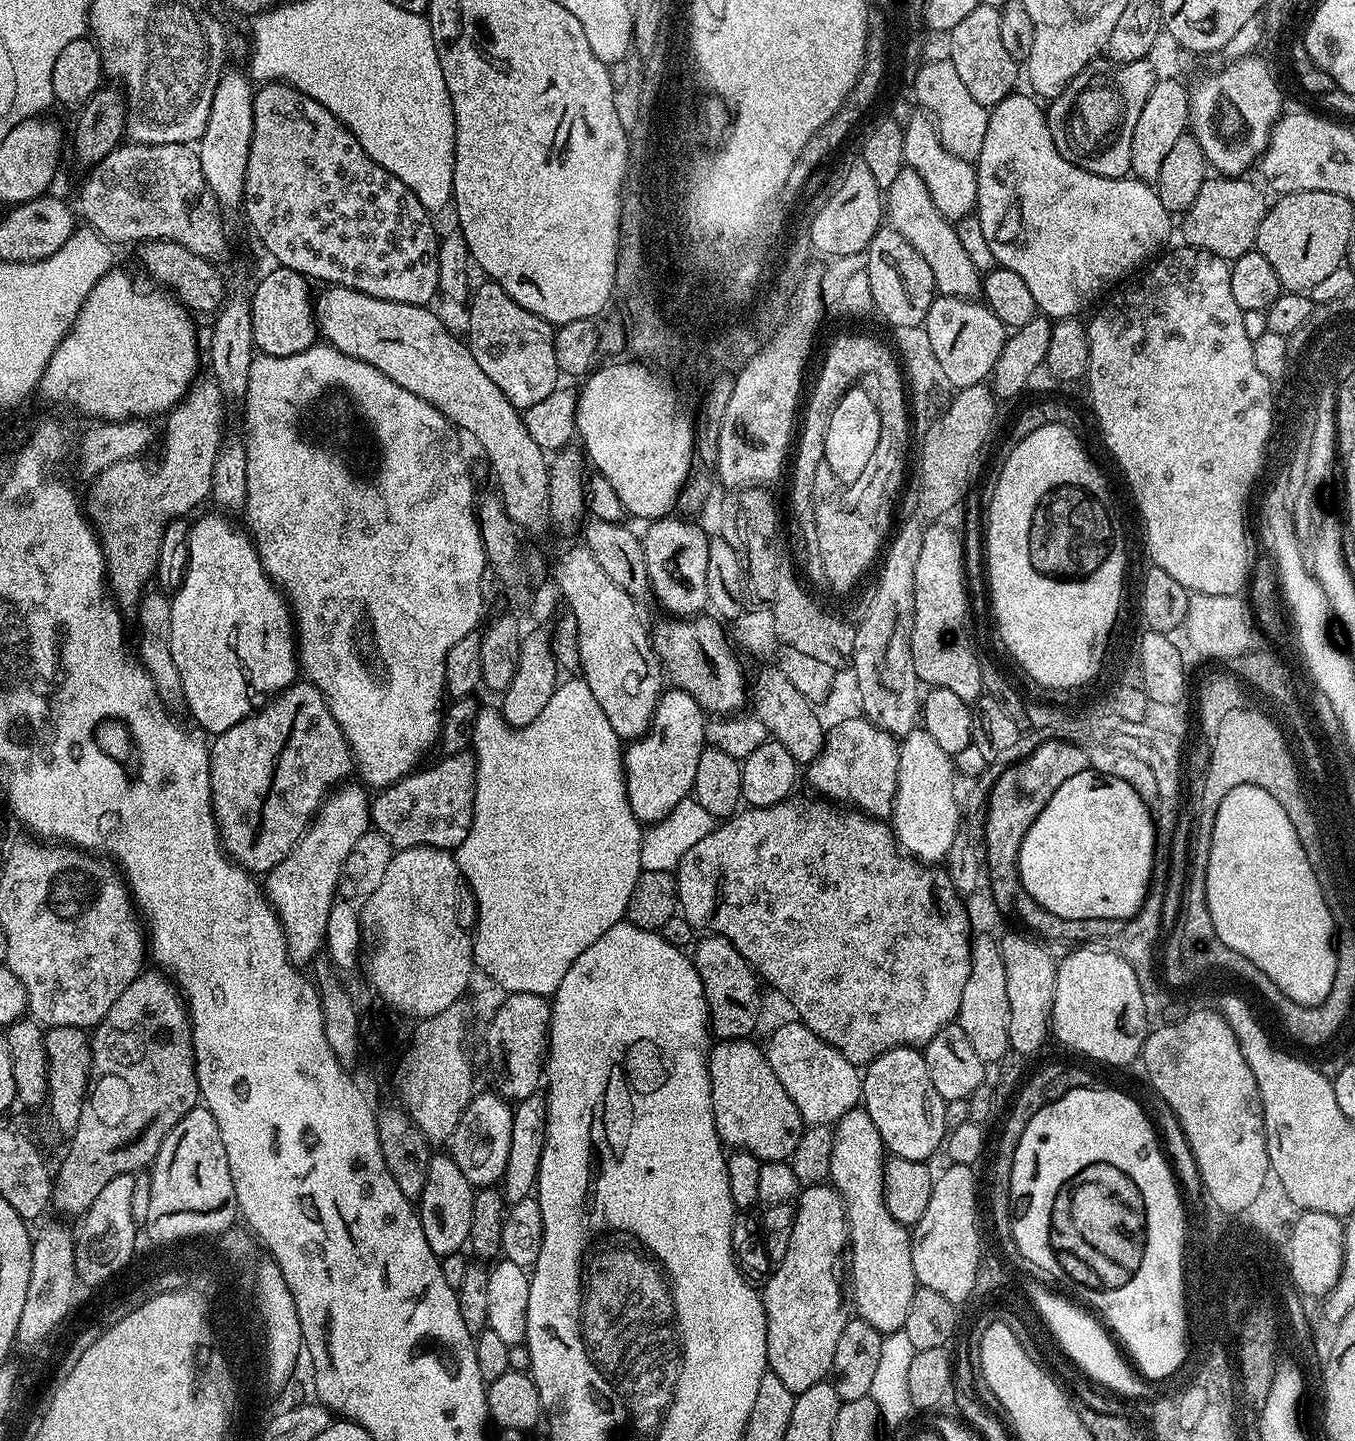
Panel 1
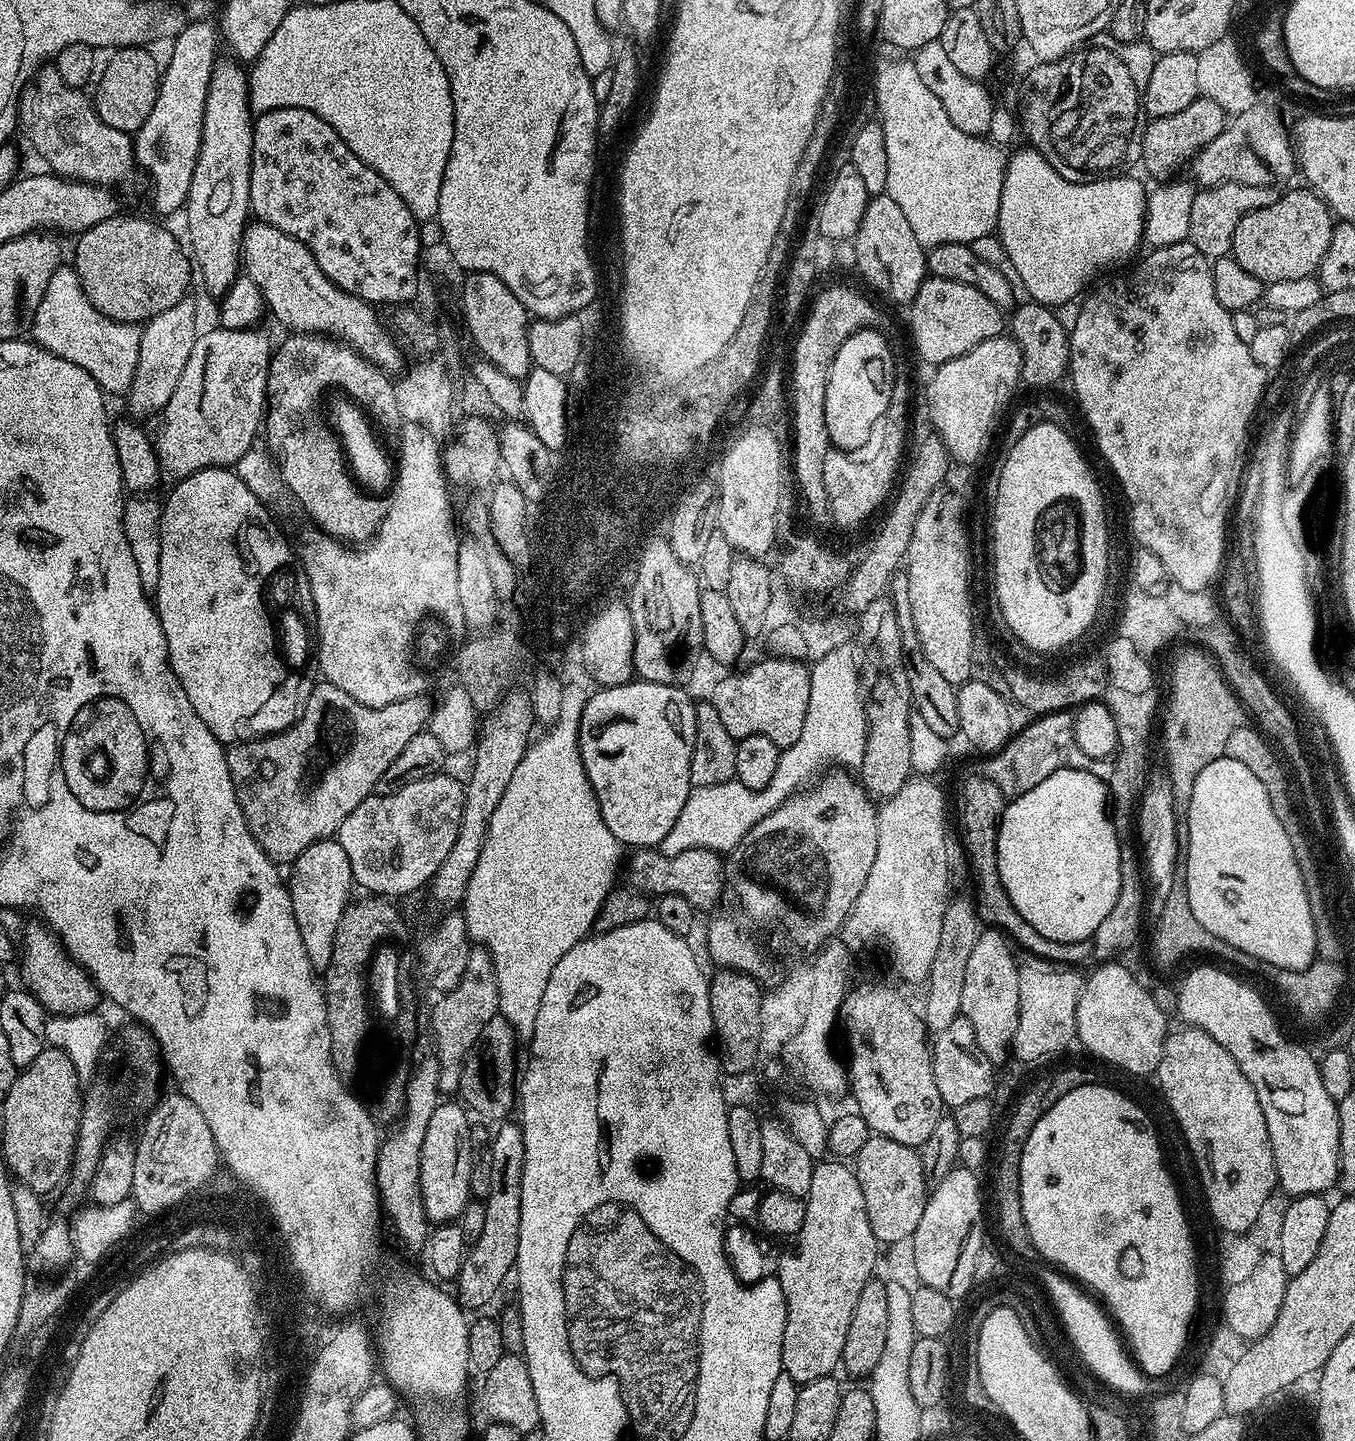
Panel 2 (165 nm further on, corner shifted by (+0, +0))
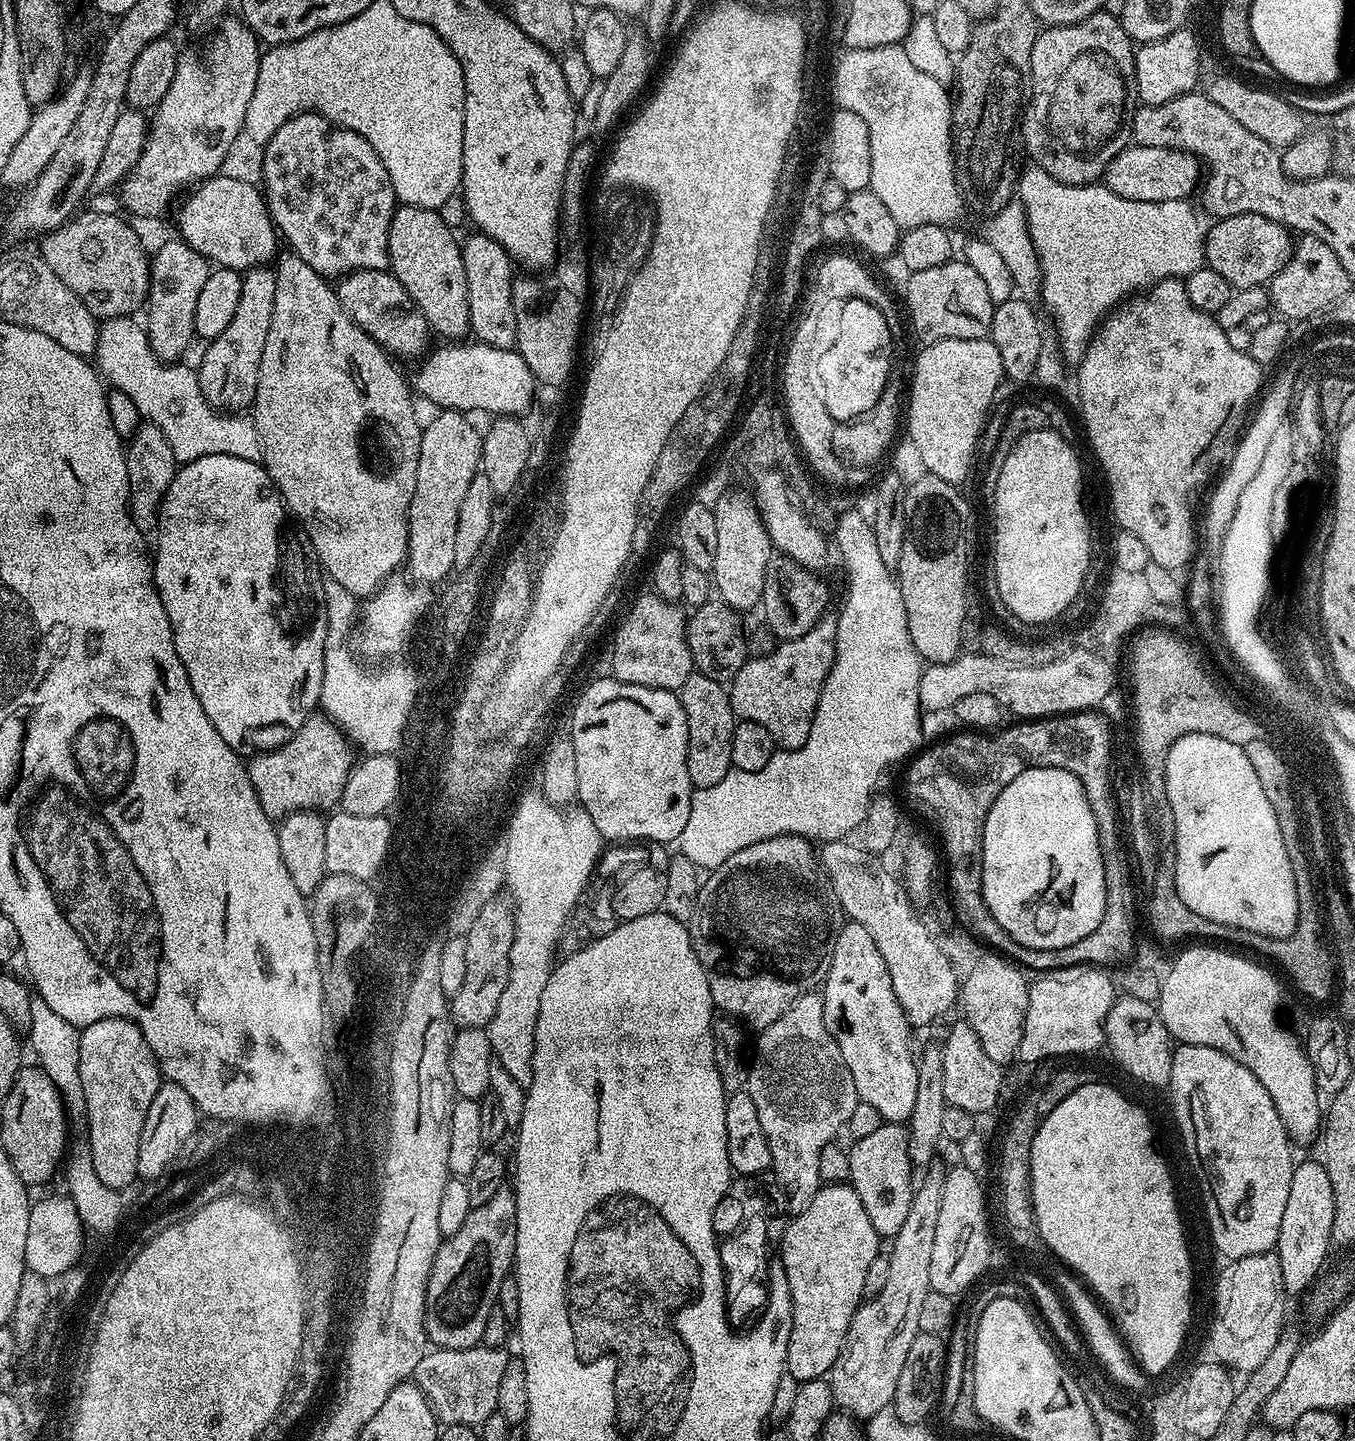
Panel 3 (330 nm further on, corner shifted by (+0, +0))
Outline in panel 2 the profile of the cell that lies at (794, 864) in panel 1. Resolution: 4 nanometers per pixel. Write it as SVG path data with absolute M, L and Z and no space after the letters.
M642 848L631 853L632 861L627 861L627 883L637 892L653 894L657 897L666 894L685 896L698 910L708 908L726 888L726 864L721 853L711 852L708 848L686 850L677 856L664 856L659 850Z

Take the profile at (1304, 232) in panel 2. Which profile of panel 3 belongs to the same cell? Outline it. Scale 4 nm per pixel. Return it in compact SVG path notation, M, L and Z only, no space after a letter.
M1238 214L1237 216L1224 216L1216 225L1207 229L1204 237L1204 259L1207 267L1218 270L1226 282L1232 284L1233 289L1259 288L1267 285L1282 270L1282 266L1292 257L1294 236L1283 224L1262 218L1262 214Z

